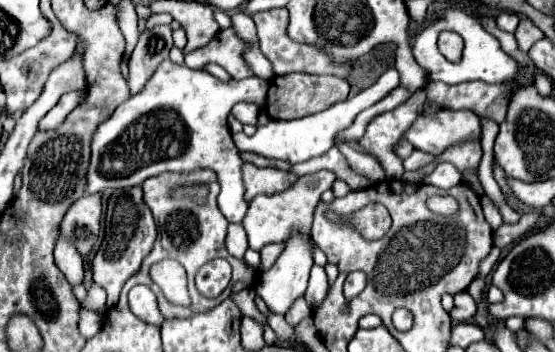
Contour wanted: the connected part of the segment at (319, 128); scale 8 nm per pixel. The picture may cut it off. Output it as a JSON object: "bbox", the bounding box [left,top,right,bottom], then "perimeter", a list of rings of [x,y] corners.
{"bbox":[234,68,400,164],"perimeter":[[[388,68],[376,84],[372,84],[370,88],[366,88],[356,94],[352,98],[347,98],[344,102],[324,110],[322,114],[316,116],[304,116],[298,120],[288,120],[288,122],[268,122],[266,126],[260,126],[258,132],[254,136],[246,136],[244,132],[234,134],[236,146],[240,152],[254,152],[260,154],[264,158],[278,158],[278,160],[288,160],[290,164],[298,164],[304,160],[310,160],[314,156],[322,156],[324,152],[328,152],[334,146],[334,140],[338,136],[338,132],[346,130],[354,118],[362,112],[362,110],[374,105],[378,100],[382,100],[390,90],[394,90],[400,84],[400,74],[396,68]]]}

